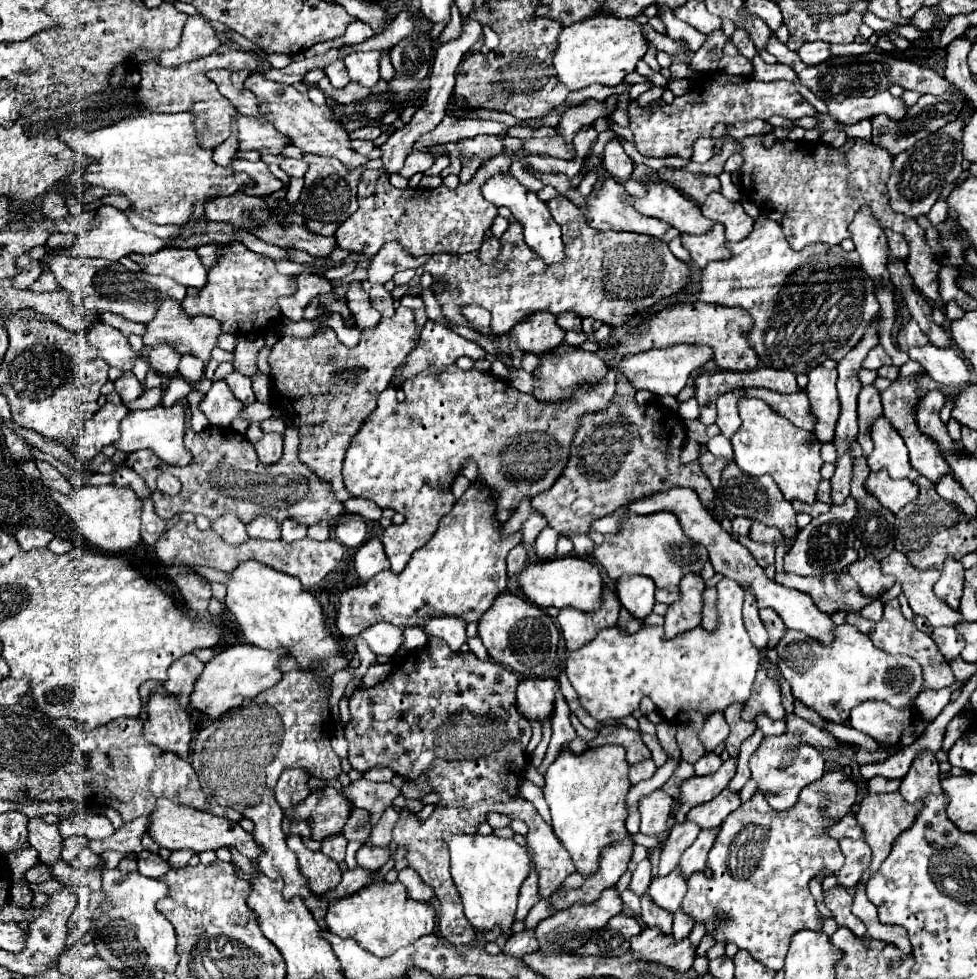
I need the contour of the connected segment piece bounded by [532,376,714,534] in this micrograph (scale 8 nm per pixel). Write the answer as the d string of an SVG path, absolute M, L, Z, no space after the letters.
M620 376L618 386L616 386L616 396L612 404L608 406L608 410L598 412L598 414L586 414L580 420L580 428L572 440L570 460L562 478L558 478L558 482L550 490L532 498L532 510L540 512L546 518L548 526L558 530L558 534L586 534L590 530L592 520L608 516L620 506L636 498L642 498L648 492L660 492L660 490L668 490L676 486L692 488L708 510L714 508L714 488L710 480L704 476L704 472L700 470L698 462L692 462L688 466L680 464L680 450L686 442L686 428L680 414L668 408L664 410L664 406L656 402L638 406L634 400L634 394L636 390L632 390L626 378Z

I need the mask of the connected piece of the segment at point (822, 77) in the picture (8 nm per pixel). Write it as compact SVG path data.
M770 34L766 50L770 54L774 54L778 62L794 68L796 74L800 76L798 80L802 86L810 88L814 94L820 90L822 94L816 94L816 96L822 98L824 102L836 102L846 96L872 96L878 90L888 90L892 84L900 84L906 90L916 90L920 94L934 94L934 96L944 94L952 86L946 78L938 76L934 70L906 62L906 60L892 58L890 54L884 54L884 52L868 52L868 54L860 54L860 56L840 56L840 58L830 58L816 66L806 66L798 58L798 54L792 52L786 44L778 42L778 38L774 34Z

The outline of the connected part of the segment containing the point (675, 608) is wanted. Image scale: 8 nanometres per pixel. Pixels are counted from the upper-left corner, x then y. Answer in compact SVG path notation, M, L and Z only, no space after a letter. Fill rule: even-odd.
M688 574L680 582L680 592L682 600L668 606L664 622L664 638L674 638L686 630L692 630L702 620L704 580L696 574Z

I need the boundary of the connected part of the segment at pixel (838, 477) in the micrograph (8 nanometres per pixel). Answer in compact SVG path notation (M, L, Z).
M842 456L836 462L836 472L830 478L832 484L832 504L842 504L850 496L852 480L852 456Z

